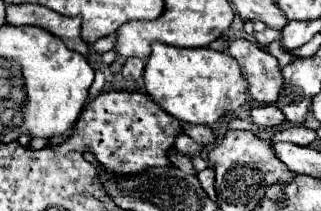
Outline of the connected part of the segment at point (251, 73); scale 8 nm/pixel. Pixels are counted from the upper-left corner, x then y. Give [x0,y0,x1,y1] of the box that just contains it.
[228,40,282,104]

